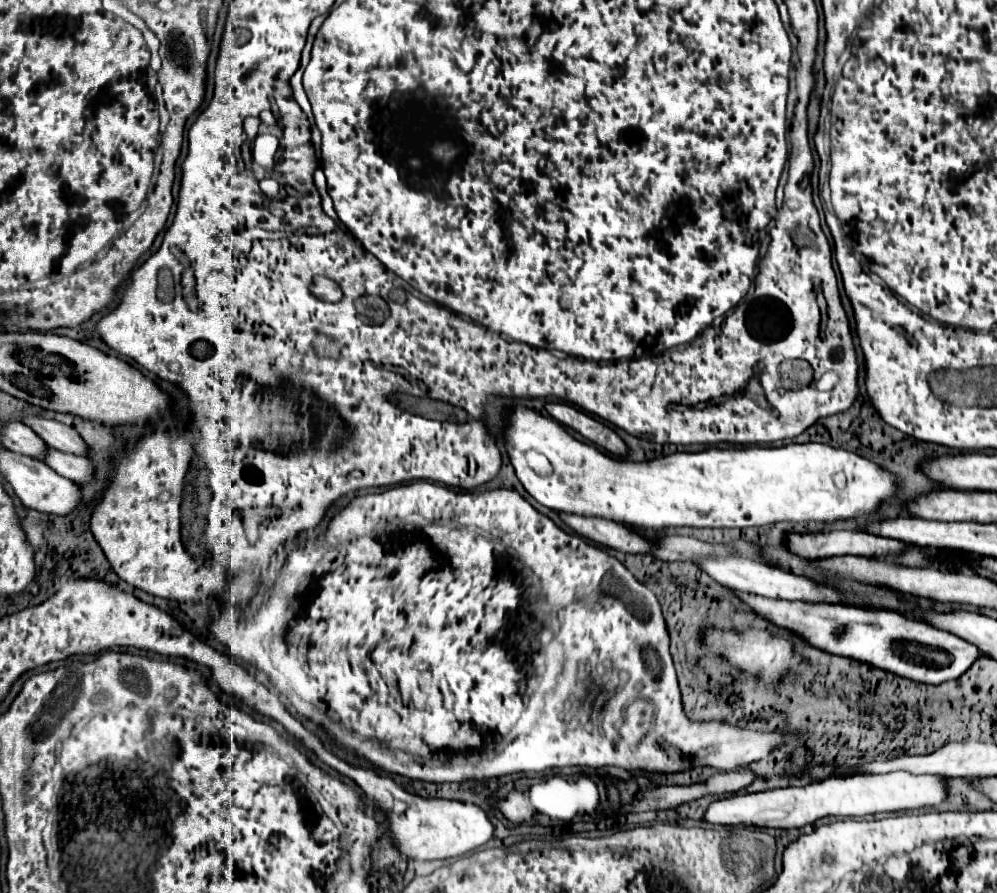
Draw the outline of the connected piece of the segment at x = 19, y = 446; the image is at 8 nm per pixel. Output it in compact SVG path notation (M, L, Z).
M21 422L7 424L7 428L3 428L3 446L11 452L25 454L25 456L37 458L37 460L43 460L43 456L49 450L45 440L41 440L35 432L31 432L29 426L25 426Z

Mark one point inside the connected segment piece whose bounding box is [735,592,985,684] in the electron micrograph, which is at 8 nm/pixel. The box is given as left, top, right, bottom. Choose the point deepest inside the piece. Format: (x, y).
(910, 648)

